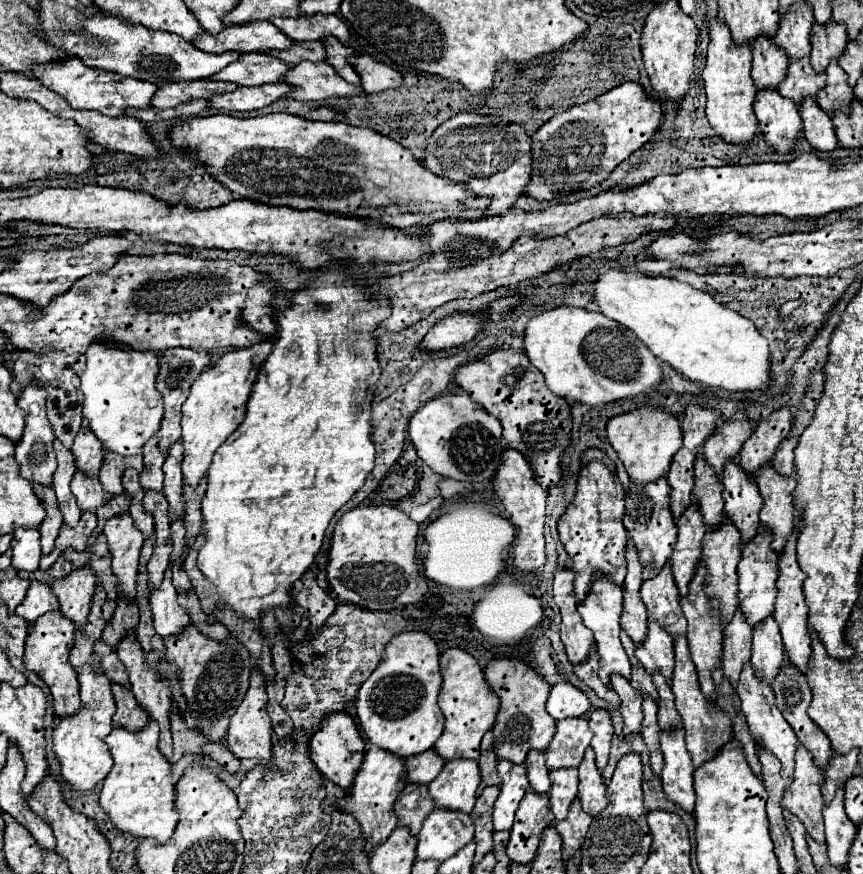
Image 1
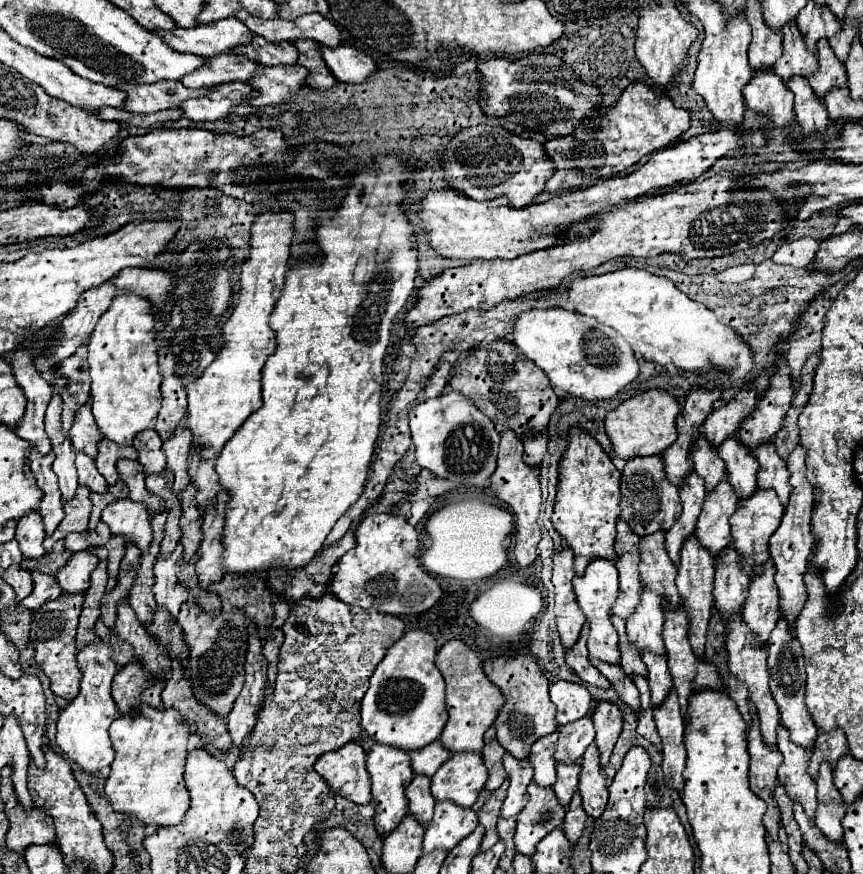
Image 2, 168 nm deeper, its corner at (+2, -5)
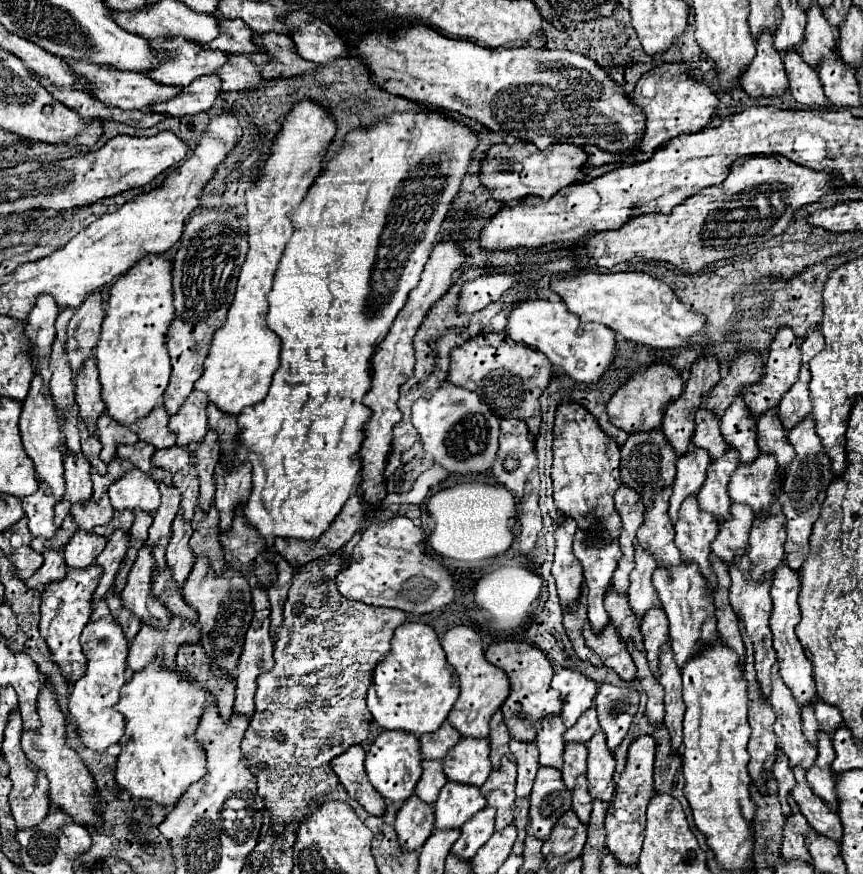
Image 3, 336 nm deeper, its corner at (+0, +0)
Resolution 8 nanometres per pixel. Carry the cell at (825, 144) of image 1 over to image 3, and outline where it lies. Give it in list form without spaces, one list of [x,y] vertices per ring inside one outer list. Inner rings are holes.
[[[790,49],[784,57],[784,65],[786,65],[786,73],[790,79],[790,93],[792,97],[802,103],[802,105],[818,105],[824,107],[826,105],[826,95],[820,83],[820,77],[816,73],[814,67],[806,65],[800,57],[800,53],[794,49]]]

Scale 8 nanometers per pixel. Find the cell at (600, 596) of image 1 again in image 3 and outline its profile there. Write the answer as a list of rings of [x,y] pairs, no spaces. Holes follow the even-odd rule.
[[[578,531],[574,537],[574,555],[584,569],[584,581],[588,587],[588,619],[596,633],[602,633],[610,623],[608,613],[604,611],[604,595],[610,589],[610,581],[614,569],[618,567],[618,559],[622,557],[618,543],[610,545],[584,545],[586,533]]]

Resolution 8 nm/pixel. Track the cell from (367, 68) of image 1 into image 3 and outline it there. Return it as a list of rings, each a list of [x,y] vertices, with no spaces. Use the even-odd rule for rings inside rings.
[[[292,11],[284,15],[284,23],[290,27],[296,51],[306,61],[328,65],[330,61],[348,57],[348,45],[344,39],[324,21],[304,11]]]

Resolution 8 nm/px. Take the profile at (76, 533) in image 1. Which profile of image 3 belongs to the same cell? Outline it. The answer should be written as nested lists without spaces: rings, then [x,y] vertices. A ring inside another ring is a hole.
[[[64,455],[64,479],[66,479],[66,493],[60,503],[56,503],[56,525],[60,527],[62,521],[70,515],[74,503],[88,503],[92,499],[92,479],[90,479],[90,463],[78,455]]]

